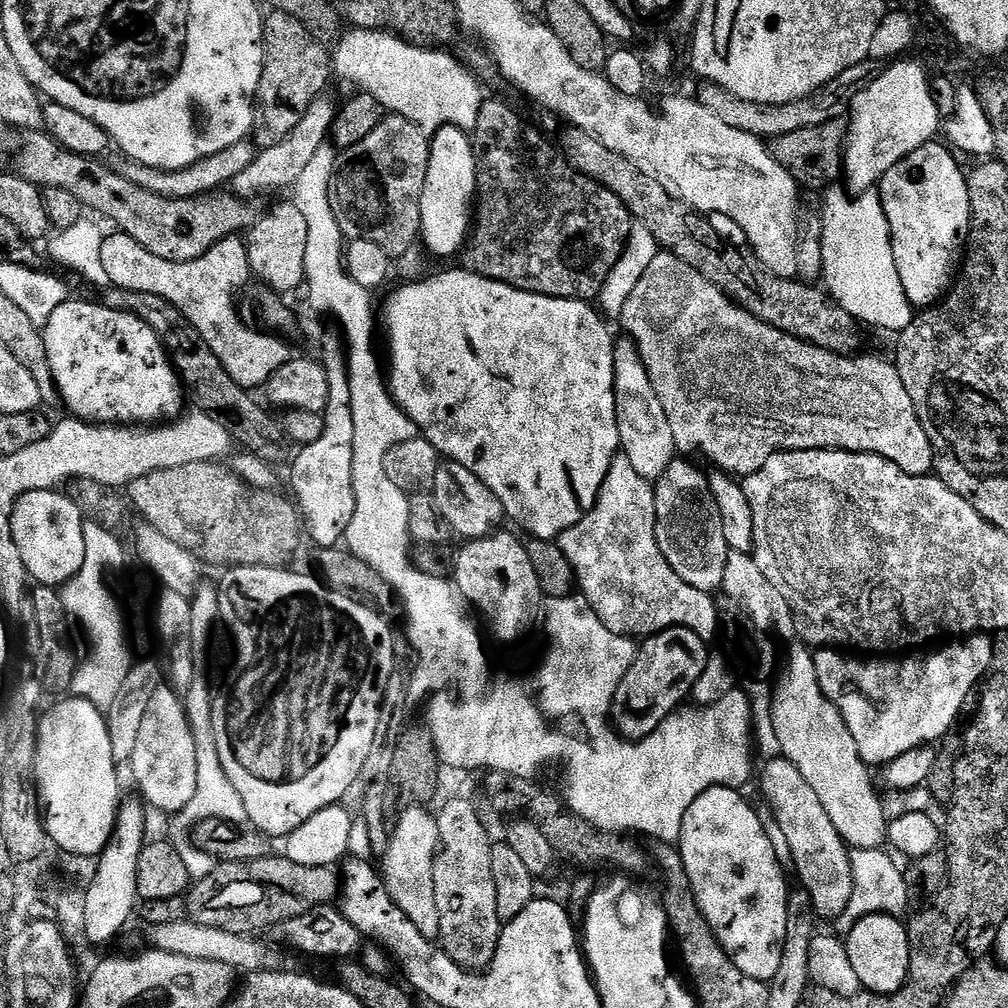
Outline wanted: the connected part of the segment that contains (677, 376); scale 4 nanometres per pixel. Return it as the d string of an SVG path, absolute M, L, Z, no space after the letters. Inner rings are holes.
M657 251L657 256L652 261L647 261L644 272L637 279L637 286L630 294L629 300L622 310L619 323L624 324L627 339L631 340L640 351L642 362L650 374L650 382L662 398L662 406L666 410L666 418L674 430L676 447L681 453L688 452L692 444L721 473L735 473L735 468L740 474L757 472L776 452L805 452L811 448L826 448L842 452L867 452L870 456L880 456L892 464L898 465L901 470L911 476L926 476L933 471L934 457L932 455L932 443L922 426L922 422L916 413L914 402L910 394L906 394L906 386L902 386L902 378L898 374L895 363L879 360L876 356L864 356L865 354L853 354L839 356L825 348L819 348L813 344L807 344L792 336L788 332L778 330L766 322L762 322L757 316L751 316L745 308L740 307L736 301L714 282L710 282L694 266L690 266L684 260L679 260L672 252Z

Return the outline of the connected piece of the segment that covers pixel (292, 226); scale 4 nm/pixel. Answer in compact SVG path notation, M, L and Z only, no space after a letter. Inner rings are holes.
M293 201L278 205L268 211L255 222L246 234L248 259L251 262L252 273L255 277L262 276L273 288L273 291L285 294L305 281L304 258L308 226L302 212Z

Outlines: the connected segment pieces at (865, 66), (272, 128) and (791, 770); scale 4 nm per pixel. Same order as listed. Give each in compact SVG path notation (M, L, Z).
M867 59L858 66L852 66L844 70L838 78L832 79L818 91L811 92L806 98L796 99L794 102L782 104L764 104L750 102L748 99L738 98L730 94L724 87L717 84L705 83L696 94L700 104L706 106L714 115L722 119L726 126L731 126L743 133L750 133L763 140L773 140L784 134L790 134L795 130L813 128L816 125L824 125L826 122L843 119L851 109L851 102L858 89L867 81L873 79L880 70L879 61Z
M275 10L269 11L267 15L263 17L264 19L264 48L265 48L265 58L264 58L264 69L261 74L260 90L258 95L258 108L262 113L264 111L264 125L259 125L258 131L255 133L254 140L261 149L272 148L274 145L280 141L284 140L288 135L294 130L294 126L298 126L298 122L306 114L306 110L310 107L314 101L323 97L325 95L326 89L320 85L320 58L324 58L324 52L320 52L318 42L316 37L309 32L305 24L299 24L292 16L287 16L285 12L278 12Z
M779 758L767 761L758 772L760 788L772 807L772 816L788 843L788 852L796 863L796 872L800 875L799 883L806 889L812 899L815 911L821 917L837 918L843 914L851 900L853 888L850 848L838 834L826 808L814 794L810 782L802 778L798 766L789 760Z

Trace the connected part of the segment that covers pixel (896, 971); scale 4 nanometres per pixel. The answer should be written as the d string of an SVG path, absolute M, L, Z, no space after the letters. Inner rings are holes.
M882 913L864 916L846 935L846 945L861 989L879 996L895 996L904 988L910 970L910 942L903 919Z

